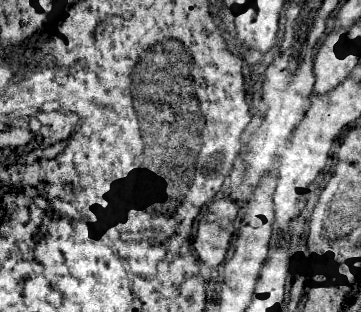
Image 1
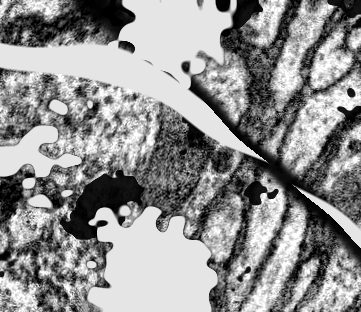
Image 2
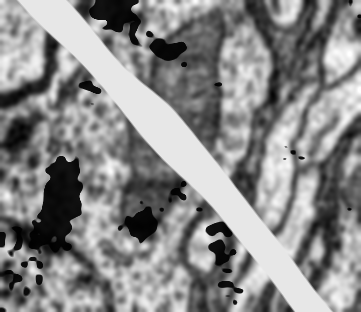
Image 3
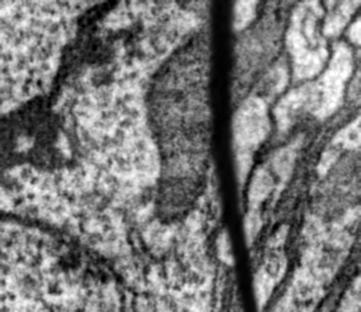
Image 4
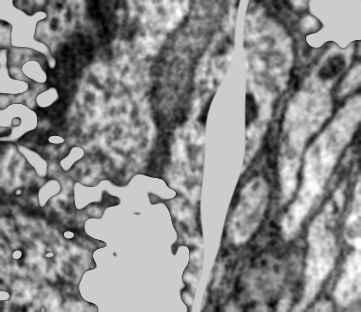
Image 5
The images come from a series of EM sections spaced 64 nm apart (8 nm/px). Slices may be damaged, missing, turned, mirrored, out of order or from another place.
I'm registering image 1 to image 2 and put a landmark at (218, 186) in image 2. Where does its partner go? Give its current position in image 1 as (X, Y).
(208, 194)

